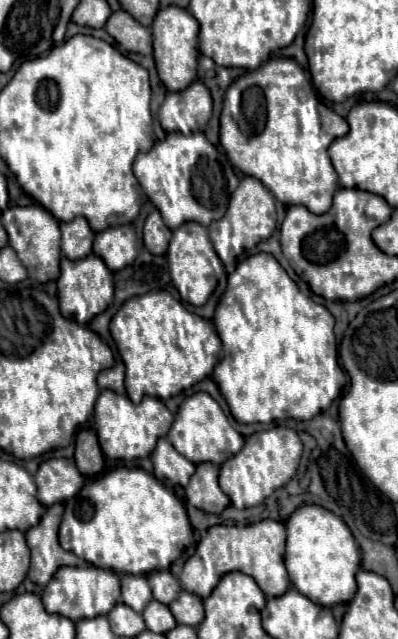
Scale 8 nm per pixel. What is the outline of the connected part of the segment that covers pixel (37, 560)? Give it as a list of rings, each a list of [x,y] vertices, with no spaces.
[[[61,504],[47,508],[47,513],[41,519],[41,523],[25,533],[27,545],[31,549],[29,579],[41,587],[45,587],[49,583],[49,579],[53,577],[53,573],[59,567],[63,567],[63,565],[75,567],[79,563],[79,557],[75,553],[67,553],[59,545],[58,531],[63,511],[64,508]]]

